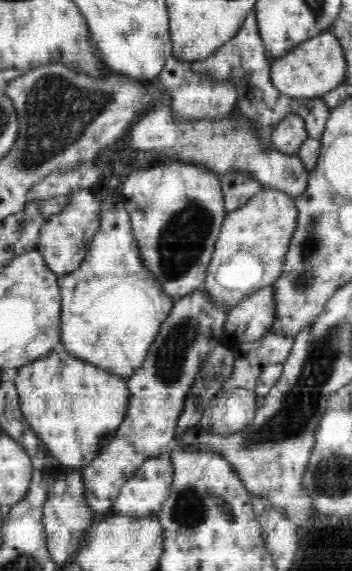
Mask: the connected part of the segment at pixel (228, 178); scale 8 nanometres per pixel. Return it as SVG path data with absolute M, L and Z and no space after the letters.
M227 171L227 173L219 174L219 182L221 182L227 213L245 205L263 189L262 183L249 177L243 171Z

